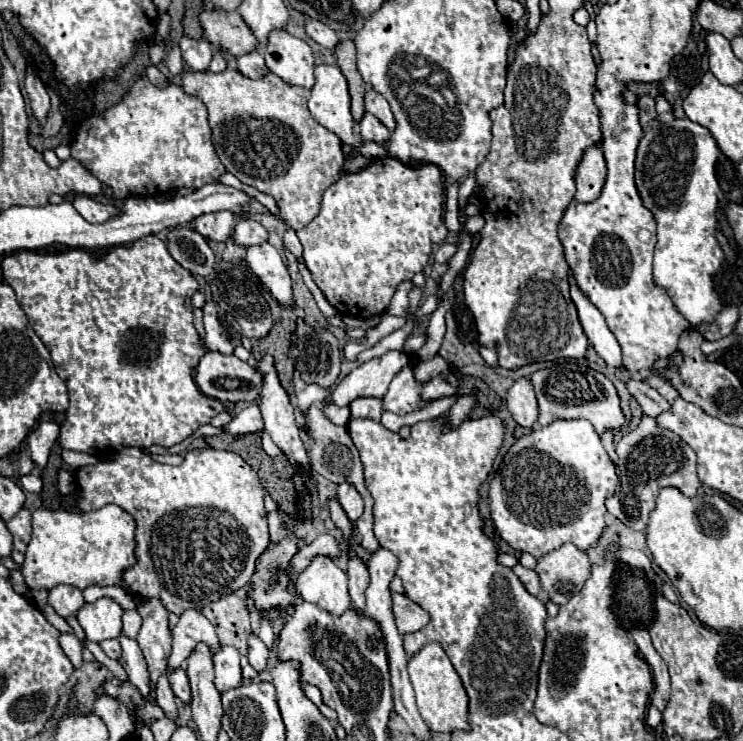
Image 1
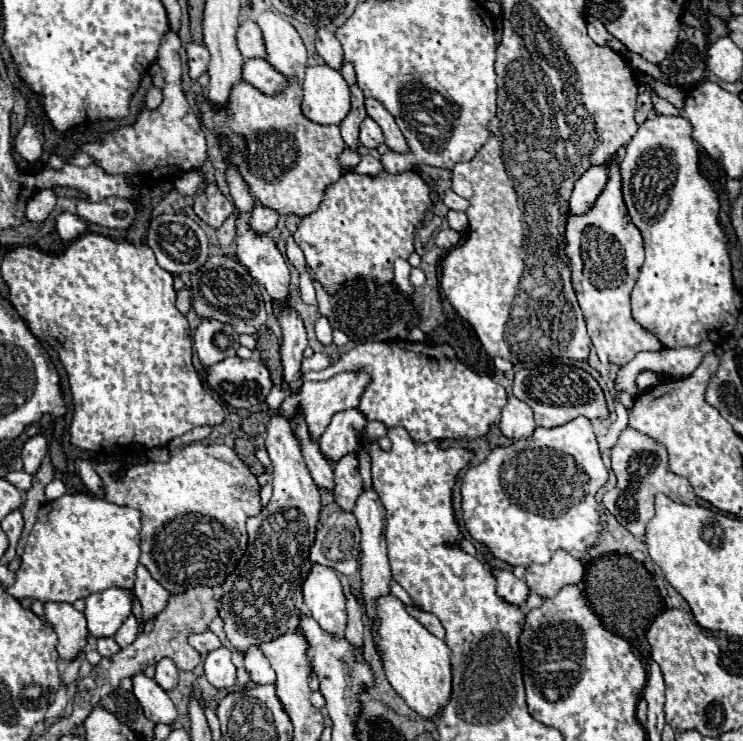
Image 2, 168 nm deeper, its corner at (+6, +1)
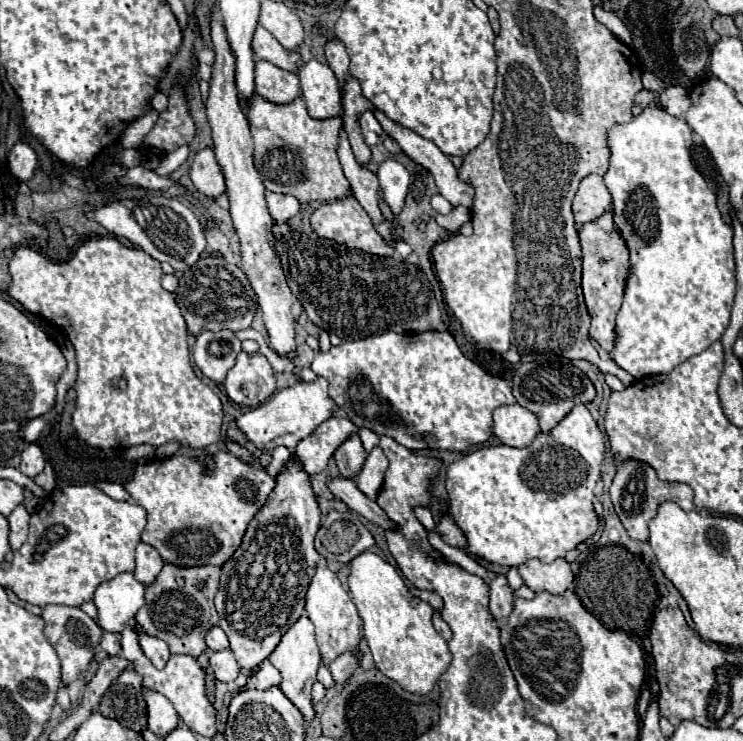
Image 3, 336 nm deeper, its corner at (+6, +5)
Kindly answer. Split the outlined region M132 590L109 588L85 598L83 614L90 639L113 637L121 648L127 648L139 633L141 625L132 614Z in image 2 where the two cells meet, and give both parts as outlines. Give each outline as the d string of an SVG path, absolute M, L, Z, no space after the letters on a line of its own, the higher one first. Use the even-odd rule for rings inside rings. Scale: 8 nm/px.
M109 588L85 598L83 614L90 639L113 637L132 613L132 590Z
M130 613L130 616L124 620L116 635L113 636L116 643L120 645L121 648L127 648L134 640L136 640L137 636L141 633L141 625L136 620L136 616Z

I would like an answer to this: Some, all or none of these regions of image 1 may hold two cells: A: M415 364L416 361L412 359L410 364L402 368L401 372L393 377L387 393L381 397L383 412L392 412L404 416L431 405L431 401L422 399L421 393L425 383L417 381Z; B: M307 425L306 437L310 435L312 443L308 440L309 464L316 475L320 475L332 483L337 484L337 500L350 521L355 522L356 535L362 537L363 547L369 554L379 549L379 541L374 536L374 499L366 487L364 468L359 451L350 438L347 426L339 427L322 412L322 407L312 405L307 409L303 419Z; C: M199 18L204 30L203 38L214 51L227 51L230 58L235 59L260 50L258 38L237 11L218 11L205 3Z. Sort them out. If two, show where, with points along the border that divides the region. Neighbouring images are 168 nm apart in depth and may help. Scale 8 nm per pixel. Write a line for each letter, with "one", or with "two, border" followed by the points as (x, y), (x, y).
A: one
B: two, border (337, 484), (345, 481), (349, 482), (362, 499), (363, 511), (355, 522)
C: one

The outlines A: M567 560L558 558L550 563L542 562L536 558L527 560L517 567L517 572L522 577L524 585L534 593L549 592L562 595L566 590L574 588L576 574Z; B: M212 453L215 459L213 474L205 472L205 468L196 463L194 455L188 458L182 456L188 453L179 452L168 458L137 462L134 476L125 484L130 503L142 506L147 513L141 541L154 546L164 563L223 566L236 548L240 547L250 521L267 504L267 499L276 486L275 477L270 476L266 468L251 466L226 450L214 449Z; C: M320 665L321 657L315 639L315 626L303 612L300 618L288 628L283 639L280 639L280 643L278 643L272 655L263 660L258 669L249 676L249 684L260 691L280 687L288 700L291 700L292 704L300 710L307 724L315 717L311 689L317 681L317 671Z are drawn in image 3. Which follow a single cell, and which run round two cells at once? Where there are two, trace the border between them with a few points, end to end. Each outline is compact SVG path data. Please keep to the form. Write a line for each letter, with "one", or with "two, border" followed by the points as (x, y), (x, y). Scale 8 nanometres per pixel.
A: one
B: one
C: two, border (269, 659), (279, 672), (279, 686)

